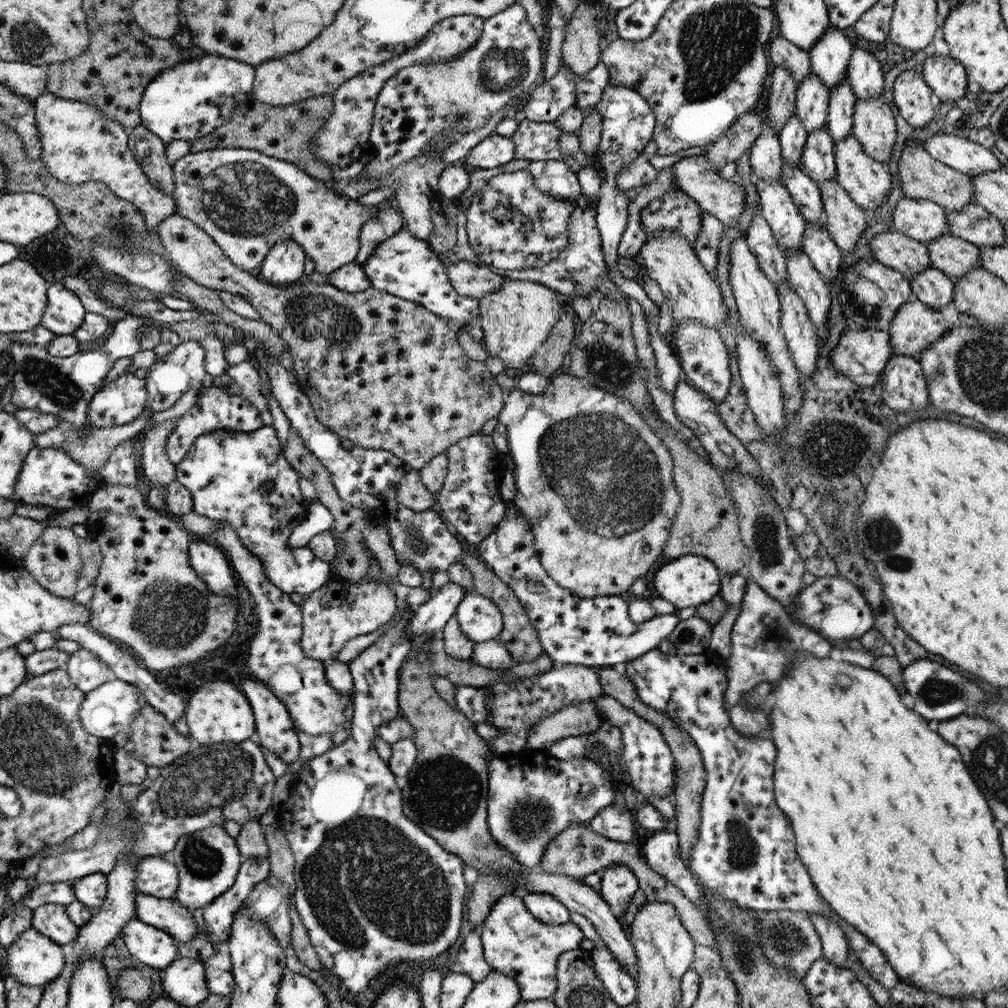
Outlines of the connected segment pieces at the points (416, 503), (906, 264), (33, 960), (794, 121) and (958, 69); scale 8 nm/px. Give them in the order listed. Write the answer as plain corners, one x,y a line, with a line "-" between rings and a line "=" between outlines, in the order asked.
412,468
407,470
397,484
396,501
398,507
405,507
415,513
436,508
436,497
422,483
419,470
=
897,231
874,234
865,238
876,261
897,270
907,279
931,268
927,244
=
28,928
7,949
10,977
22,986
44,988
59,979
66,964
65,950
50,937
=
792,112
786,126
782,128
779,140
783,162
792,162
796,168
803,168
800,156
802,156
802,150
806,144
807,132
795,112
=
931,52
923,63
922,73
938,103
956,103
962,98
970,98
967,95
970,83
966,69
952,56
938,56

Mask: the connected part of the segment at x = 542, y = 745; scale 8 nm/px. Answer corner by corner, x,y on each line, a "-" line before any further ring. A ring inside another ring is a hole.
592,703
561,708
553,716
542,719
540,723
530,728
525,750
548,750
557,740
596,732
598,726
600,726
600,717
599,711

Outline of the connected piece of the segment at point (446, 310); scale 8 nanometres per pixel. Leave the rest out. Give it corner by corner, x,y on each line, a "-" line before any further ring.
406,229
380,243
375,254
361,266
370,277
372,287
424,306
446,320
458,333
467,333
472,340
482,344
484,333
479,299
460,296
460,293
456,292
448,278
446,264
447,261
434,252
425,240
412,236

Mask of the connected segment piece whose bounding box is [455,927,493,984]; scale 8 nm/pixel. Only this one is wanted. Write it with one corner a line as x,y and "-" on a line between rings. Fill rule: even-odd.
478,927
457,945
458,955
455,968
466,974
475,984
480,983
488,974
493,972
484,958
483,945
479,936

